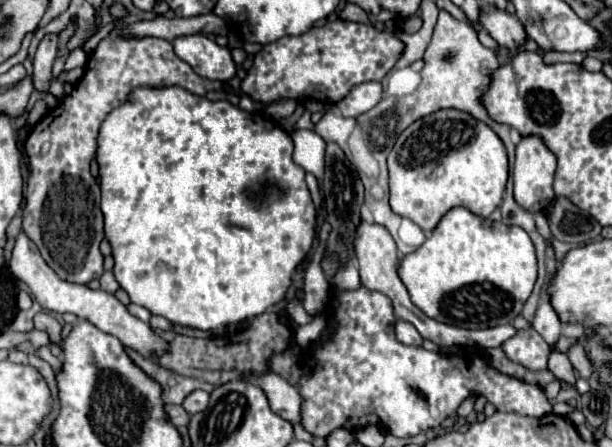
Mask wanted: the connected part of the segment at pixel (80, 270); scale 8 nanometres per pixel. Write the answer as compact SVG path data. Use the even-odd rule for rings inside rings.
M117 23L111 35L97 45L83 79L35 125L25 141L29 179L23 207L23 231L63 281L81 285L103 275L103 255L99 251L99 243L105 237L103 213L99 209L101 191L97 179L89 171L89 163L95 157L97 135L105 117L127 103L137 87L163 89L179 85L199 97L205 97L213 89L221 89L219 81L195 75L195 71L175 55L169 41L155 37L123 39L119 35L123 27L123 23Z

